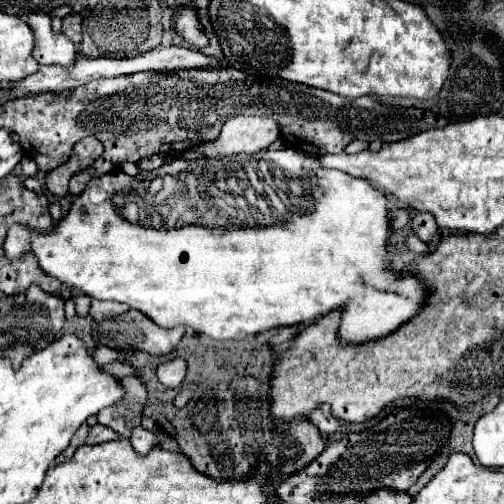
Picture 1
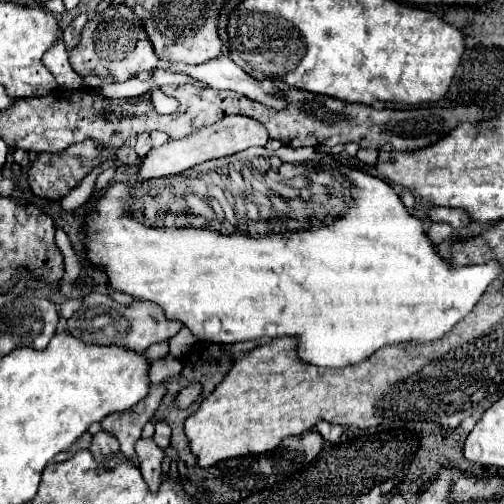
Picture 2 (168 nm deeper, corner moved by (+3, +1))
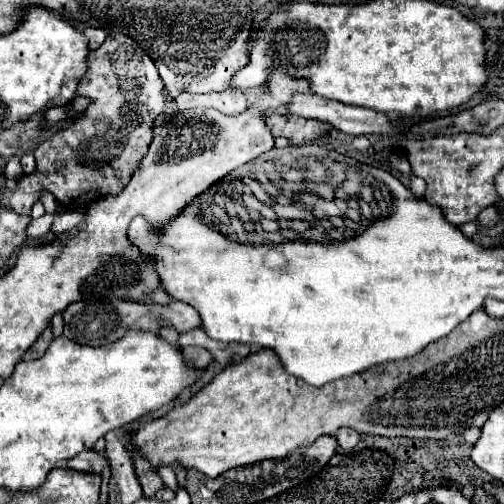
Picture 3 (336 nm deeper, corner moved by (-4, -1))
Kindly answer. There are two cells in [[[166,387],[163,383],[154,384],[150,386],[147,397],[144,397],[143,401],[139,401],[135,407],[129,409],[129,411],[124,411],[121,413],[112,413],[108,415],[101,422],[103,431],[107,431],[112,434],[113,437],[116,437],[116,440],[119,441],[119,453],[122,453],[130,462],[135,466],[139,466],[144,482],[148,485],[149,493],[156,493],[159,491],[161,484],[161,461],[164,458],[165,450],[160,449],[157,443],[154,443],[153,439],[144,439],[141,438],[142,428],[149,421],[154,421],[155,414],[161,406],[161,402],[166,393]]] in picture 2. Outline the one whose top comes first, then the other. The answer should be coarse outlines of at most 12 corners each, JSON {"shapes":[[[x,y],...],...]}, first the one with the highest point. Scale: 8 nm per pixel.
{"shapes":[[[163,383],[150,386],[135,407],[112,413],[101,422],[119,441],[122,453],[139,466],[135,443],[154,421],[166,393]],[[153,439],[135,443],[149,493],[159,491],[165,450]]]}

